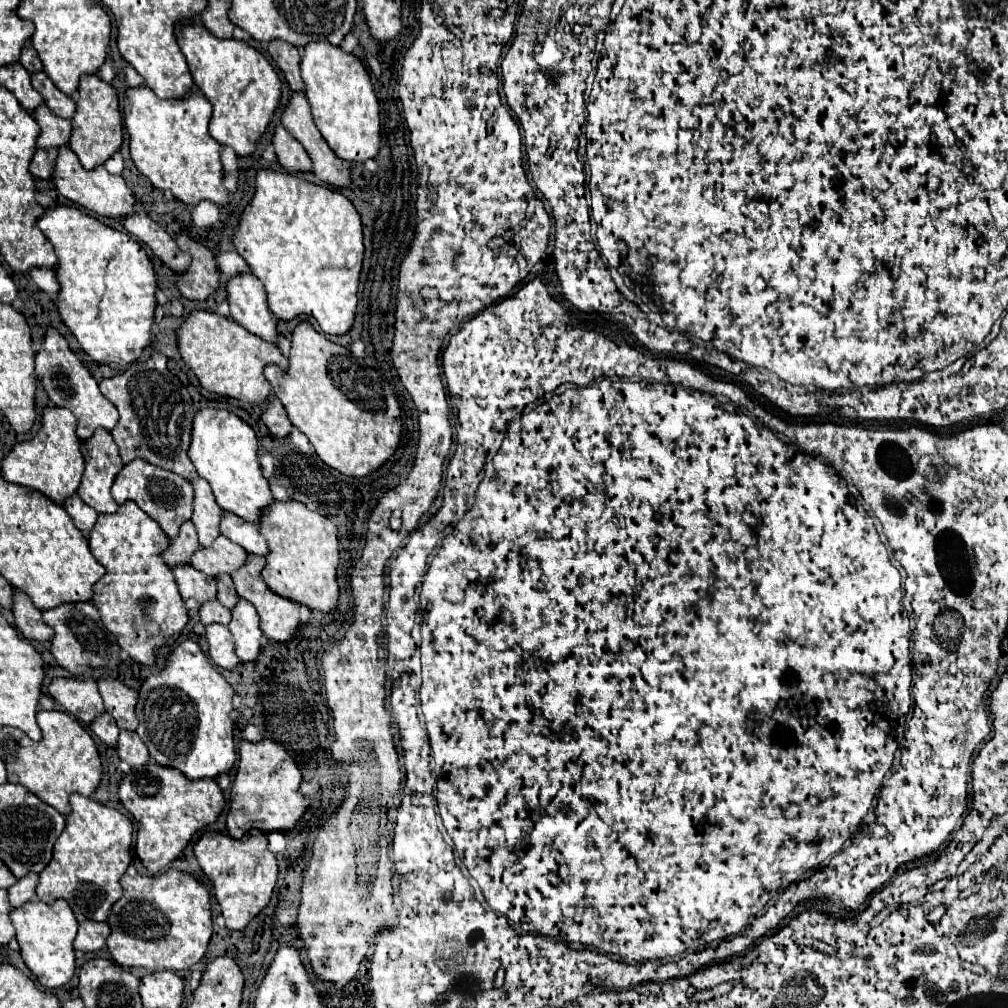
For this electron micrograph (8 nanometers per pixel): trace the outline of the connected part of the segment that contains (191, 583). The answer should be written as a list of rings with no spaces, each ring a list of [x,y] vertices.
[[[178,564],[172,566],[180,596],[194,598],[198,604],[204,604],[206,600],[216,596],[216,582],[210,576],[204,576],[204,572],[192,568],[190,564]]]

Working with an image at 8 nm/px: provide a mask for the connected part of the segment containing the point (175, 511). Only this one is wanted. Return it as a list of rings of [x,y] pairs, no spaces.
[[[132,460],[118,472],[112,484],[112,496],[118,504],[124,504],[126,500],[134,500],[150,518],[154,518],[160,524],[160,528],[170,538],[174,538],[178,534],[180,524],[192,516],[194,492],[192,492],[190,482],[174,472],[148,464],[146,460]]]

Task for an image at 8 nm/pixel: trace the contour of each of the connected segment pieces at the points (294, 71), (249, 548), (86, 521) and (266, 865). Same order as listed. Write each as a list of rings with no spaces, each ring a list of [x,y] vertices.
[[[272,40],[268,44],[268,54],[276,62],[276,66],[282,70],[290,90],[300,92],[304,88],[304,82],[300,78],[300,50],[284,40]]]
[[[222,512],[220,532],[228,540],[240,544],[246,552],[260,554],[260,556],[266,556],[268,554],[266,540],[258,532],[258,526],[256,524],[248,524],[248,520],[240,520],[238,516],[232,516],[232,512]]]
[[[76,494],[70,496],[70,500],[64,500],[64,510],[70,514],[70,518],[74,520],[76,528],[82,532],[90,532],[90,528],[96,524],[98,512],[94,508],[90,508],[88,504],[84,504]]]
[[[204,832],[194,842],[194,856],[212,882],[214,896],[226,920],[226,928],[244,930],[246,924],[268,904],[276,886],[278,864],[276,856],[268,850],[266,836],[262,832],[248,832],[248,836],[234,840],[228,834]]]

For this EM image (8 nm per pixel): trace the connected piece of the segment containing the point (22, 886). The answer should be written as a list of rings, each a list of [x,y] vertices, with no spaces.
[[[32,874],[30,876],[24,876],[24,878],[18,878],[16,884],[12,884],[12,888],[8,888],[8,900],[14,908],[22,906],[24,902],[32,900],[36,894],[34,894],[34,888],[38,884],[38,874]]]

